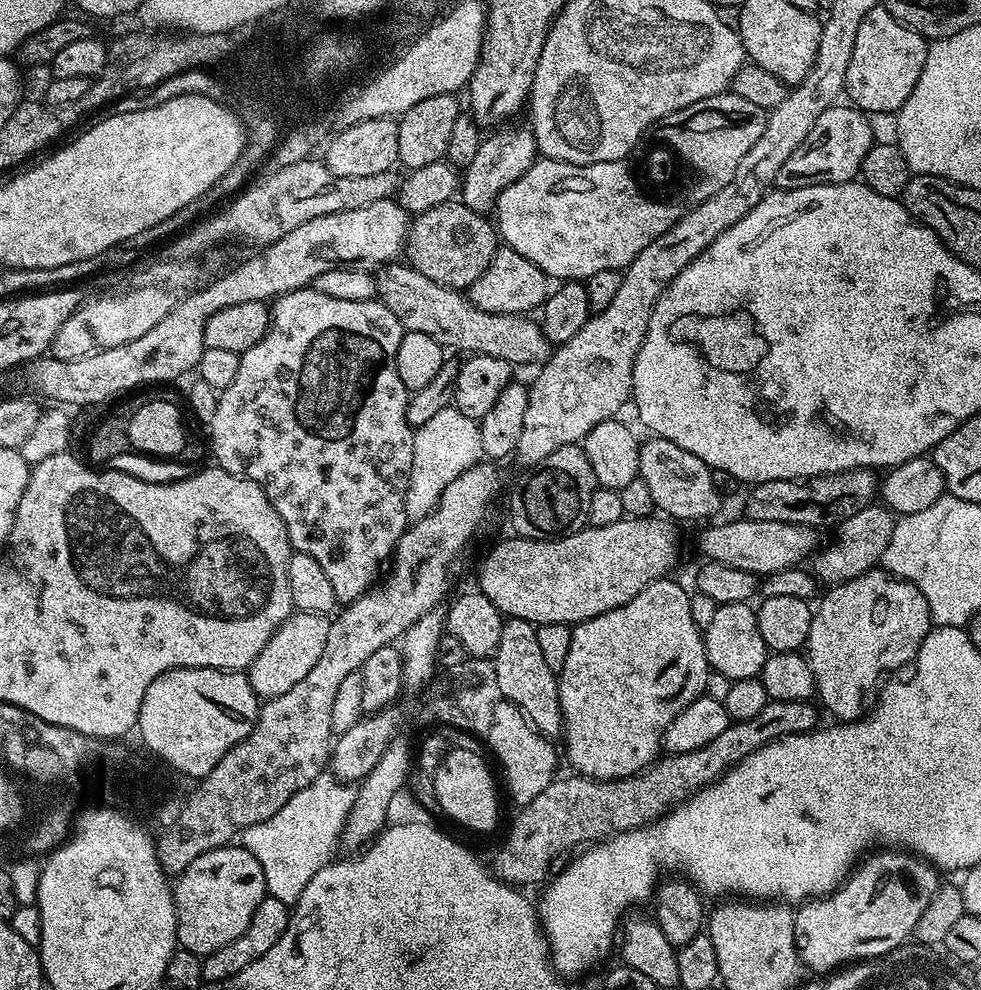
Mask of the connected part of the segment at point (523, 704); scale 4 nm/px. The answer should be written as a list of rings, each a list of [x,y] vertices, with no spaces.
[[[507,617],[502,626],[502,635],[498,642],[498,650],[496,651],[496,655],[491,657],[490,665],[492,664],[492,672],[496,675],[494,685],[499,695],[524,711],[524,717],[530,721],[533,728],[540,735],[556,738],[564,730],[562,706],[560,705],[560,681],[557,673],[552,672],[550,666],[546,666],[546,657],[542,655],[536,629],[537,625],[526,622],[522,618]]]

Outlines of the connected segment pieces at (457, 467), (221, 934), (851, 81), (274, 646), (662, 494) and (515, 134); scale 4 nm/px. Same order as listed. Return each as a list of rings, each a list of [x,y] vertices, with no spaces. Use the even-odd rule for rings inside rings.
[[[454,406],[438,410],[430,422],[414,432],[414,454],[412,455],[412,469],[408,475],[408,489],[406,490],[406,514],[409,521],[426,518],[439,504],[446,486],[458,478],[466,470],[481,463],[484,451],[480,426],[477,421],[466,418]]]
[[[243,846],[215,848],[194,858],[174,880],[177,945],[201,958],[222,950],[226,942],[234,942],[250,926],[250,918],[254,918],[254,910],[258,910],[258,902],[264,900],[266,893],[262,865]]]
[[[881,6],[870,10],[866,18],[862,18],[854,38],[854,55],[850,57],[850,70],[846,70],[844,83],[847,99],[865,114],[899,113],[918,83],[922,66],[926,66],[928,45],[925,37],[901,24],[887,8]]]
[[[293,611],[292,615],[286,617],[274,630],[270,642],[262,646],[258,658],[246,670],[250,686],[255,690],[261,701],[278,698],[278,694],[286,694],[322,658],[322,649],[326,647],[326,638],[330,635],[332,620],[322,614],[306,614],[305,612]]]
[[[659,438],[645,439],[640,445],[639,479],[646,482],[651,496],[654,498],[657,509],[665,517],[673,521],[704,520],[712,516],[720,508],[722,497],[714,486],[712,469],[702,458],[690,454],[690,450],[682,450],[682,446],[674,446],[674,442]],[[664,511],[664,512],[663,512]]]
[[[501,126],[485,135],[478,146],[478,154],[474,154],[474,162],[463,169],[458,196],[470,210],[491,213],[496,207],[498,194],[502,194],[506,186],[518,182],[518,178],[522,178],[522,174],[526,174],[526,170],[530,170],[530,166],[536,163],[536,138],[531,127],[512,127]]]

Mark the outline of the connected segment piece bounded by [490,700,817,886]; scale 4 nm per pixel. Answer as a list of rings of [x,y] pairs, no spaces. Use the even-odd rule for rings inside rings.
[[[769,700],[768,705],[763,708],[757,716],[749,720],[737,720],[729,723],[726,730],[722,730],[722,734],[718,734],[718,738],[714,738],[714,742],[706,742],[706,746],[702,746],[698,750],[690,750],[686,754],[664,754],[659,757],[648,768],[638,776],[627,776],[621,780],[592,780],[588,776],[579,774],[567,774],[568,776],[561,775],[559,778],[552,781],[550,786],[546,786],[546,790],[542,790],[542,794],[538,794],[538,798],[534,798],[534,802],[523,805],[519,809],[520,812],[516,816],[516,821],[512,824],[512,829],[508,832],[508,844],[504,844],[496,852],[496,857],[493,858],[492,864],[490,860],[490,871],[492,875],[498,877],[503,884],[510,884],[513,886],[525,886],[524,884],[540,884],[543,885],[549,879],[550,873],[553,871],[552,864],[559,865],[569,854],[577,851],[576,844],[579,846],[591,846],[599,841],[607,840],[611,837],[617,836],[619,832],[629,832],[635,828],[642,828],[645,824],[650,824],[654,820],[659,820],[666,812],[672,811],[678,804],[683,804],[696,792],[700,792],[707,784],[713,784],[715,780],[719,780],[724,773],[729,772],[738,762],[742,762],[742,758],[746,758],[750,754],[754,754],[754,750],[758,750],[762,746],[766,746],[770,742],[774,742],[783,736],[794,734],[798,730],[808,730],[813,727],[812,724],[816,720],[817,705],[812,700],[799,700],[798,702],[786,702],[785,700]]]

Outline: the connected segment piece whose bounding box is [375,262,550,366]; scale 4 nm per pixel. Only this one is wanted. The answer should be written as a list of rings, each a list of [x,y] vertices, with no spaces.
[[[407,262],[385,264],[375,273],[375,278],[379,299],[391,310],[394,318],[398,318],[405,332],[430,334],[434,342],[449,349],[502,358],[513,366],[536,366],[550,355],[549,342],[535,319],[524,314],[511,316],[482,310],[474,306],[463,291],[442,286],[434,282],[434,278],[426,278],[426,274],[414,270]]]

